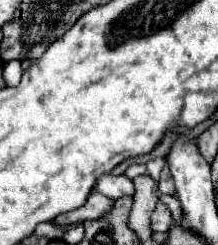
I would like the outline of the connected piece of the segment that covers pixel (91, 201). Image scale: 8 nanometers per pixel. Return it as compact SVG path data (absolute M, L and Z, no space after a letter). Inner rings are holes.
M91 192L89 198L87 198L87 202L85 202L81 208L57 216L57 218L53 220L53 224L55 224L55 226L63 226L63 228L73 226L73 224L81 224L81 222L85 222L85 220L99 218L101 214L105 214L105 210L109 210L109 206L113 206L113 200L111 200L111 198L105 198L105 196L99 194L99 192Z

